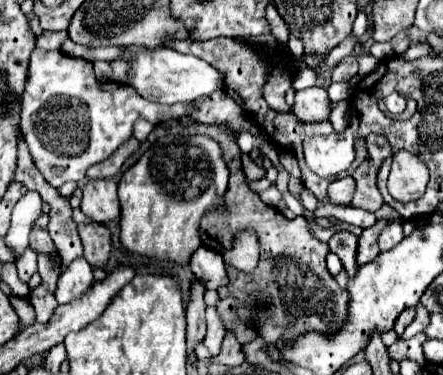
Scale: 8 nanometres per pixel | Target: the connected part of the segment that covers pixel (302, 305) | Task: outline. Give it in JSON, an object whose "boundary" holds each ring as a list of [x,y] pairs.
{"boundary":[[[196,124],[188,128],[180,128],[180,126],[168,128],[168,130],[156,128],[152,136],[158,138],[162,132],[182,134],[182,136],[204,134],[220,144],[224,162],[228,164],[230,182],[224,198],[228,214],[220,214],[212,210],[208,212],[208,216],[202,218],[200,222],[202,244],[224,254],[226,250],[232,248],[232,242],[238,232],[252,230],[258,236],[258,244],[260,244],[258,266],[252,272],[240,272],[228,264],[226,272],[228,272],[230,284],[224,288],[220,298],[224,296],[236,298],[240,302],[240,308],[236,308],[238,318],[242,322],[248,322],[264,342],[276,344],[276,340],[296,340],[296,336],[304,332],[322,332],[322,334],[338,332],[344,326],[344,320],[348,316],[348,292],[342,290],[326,270],[328,244],[314,238],[306,218],[296,216],[294,220],[286,220],[280,210],[264,204],[258,198],[258,194],[246,186],[244,174],[240,172],[242,152],[236,140],[226,130],[218,126]]]}

